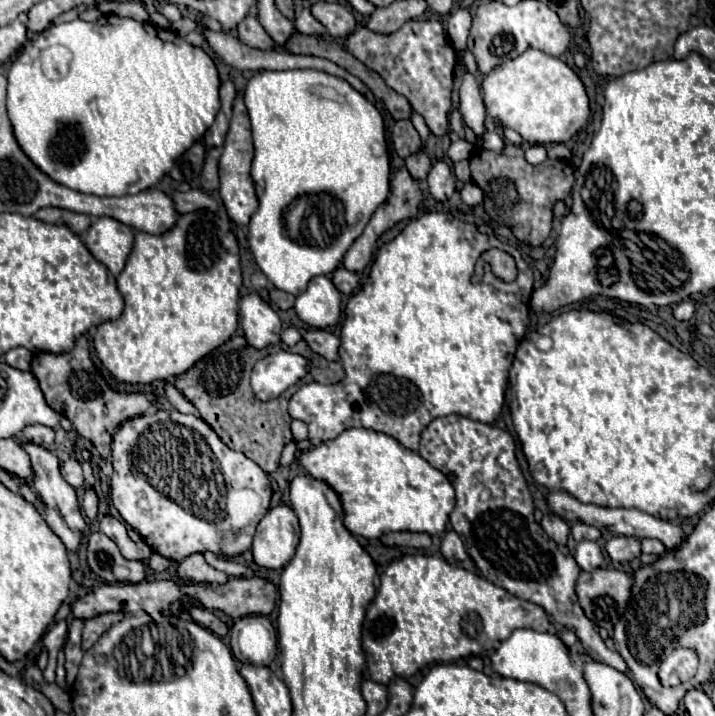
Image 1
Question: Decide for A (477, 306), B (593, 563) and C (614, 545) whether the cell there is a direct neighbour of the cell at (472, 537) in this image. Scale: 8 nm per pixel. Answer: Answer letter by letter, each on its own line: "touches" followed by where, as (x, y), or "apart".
A: touches (449, 415)
B: touches (577, 563)
C: apart

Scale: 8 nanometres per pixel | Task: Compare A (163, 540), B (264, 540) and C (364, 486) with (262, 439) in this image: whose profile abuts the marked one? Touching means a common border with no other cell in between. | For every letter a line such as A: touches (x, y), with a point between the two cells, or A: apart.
A: touches (230, 447)
B: apart
C: apart

